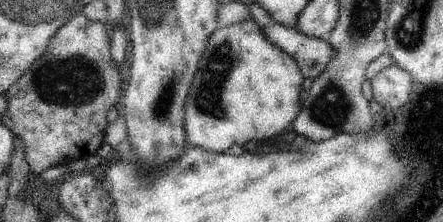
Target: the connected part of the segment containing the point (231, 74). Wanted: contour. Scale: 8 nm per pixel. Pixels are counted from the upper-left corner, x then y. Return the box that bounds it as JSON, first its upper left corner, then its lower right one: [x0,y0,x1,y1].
[184,18,303,153]

